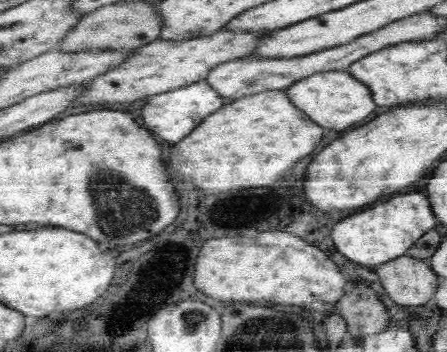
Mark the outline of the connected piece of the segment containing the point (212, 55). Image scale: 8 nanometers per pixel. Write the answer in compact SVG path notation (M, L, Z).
M223 27L208 35L195 38L171 39L159 38L142 46L141 52L129 58L125 64L109 70L91 81L85 98L80 104L97 104L97 102L123 102L123 100L141 100L145 97L170 91L192 82L206 80L211 70L233 60L255 57L259 46L269 40L275 29L231 29Z

